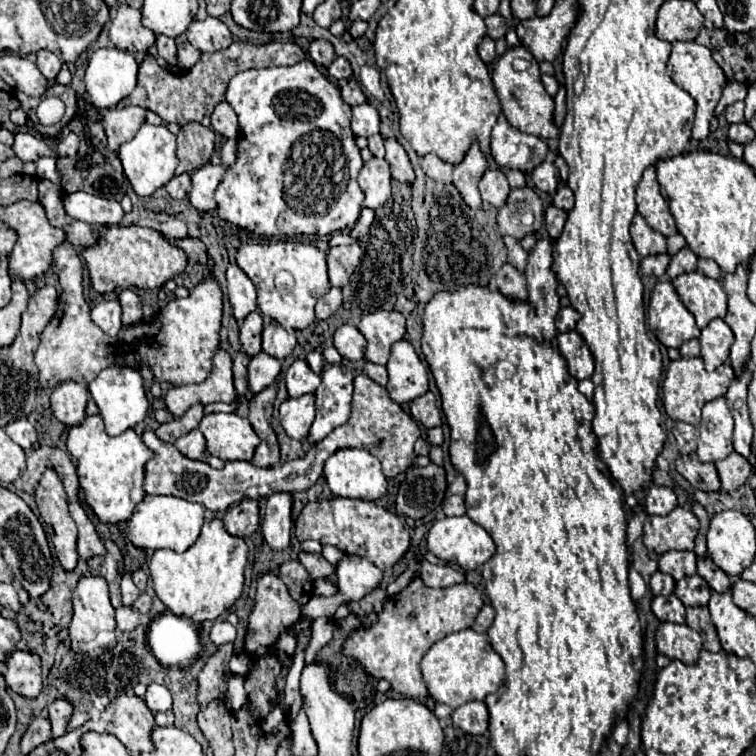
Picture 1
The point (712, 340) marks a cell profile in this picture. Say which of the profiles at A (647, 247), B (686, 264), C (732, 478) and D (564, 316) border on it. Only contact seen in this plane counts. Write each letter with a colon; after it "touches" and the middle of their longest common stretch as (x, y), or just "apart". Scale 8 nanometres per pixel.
A: apart
B: apart
C: apart
D: apart

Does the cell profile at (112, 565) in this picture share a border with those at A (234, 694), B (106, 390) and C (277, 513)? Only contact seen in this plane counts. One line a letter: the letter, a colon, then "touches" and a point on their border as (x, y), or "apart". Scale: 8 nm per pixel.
A: apart
B: apart
C: apart

